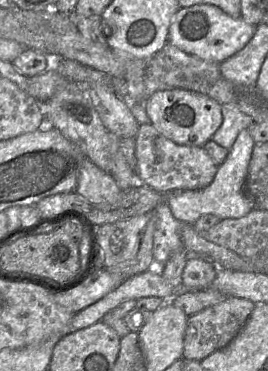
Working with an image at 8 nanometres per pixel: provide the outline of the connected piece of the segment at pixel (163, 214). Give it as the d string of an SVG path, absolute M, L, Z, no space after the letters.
M161 202L154 212L157 225L153 256L156 260L165 262L171 254L185 247L180 236L180 229L185 223L174 217L166 202Z

